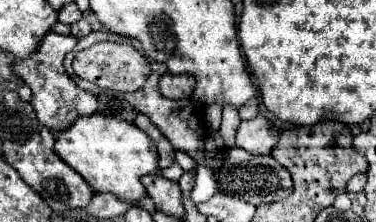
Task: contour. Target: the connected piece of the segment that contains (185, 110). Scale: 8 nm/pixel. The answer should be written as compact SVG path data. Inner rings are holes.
M156 64L156 76L150 76L148 82L142 86L142 90L132 94L132 108L136 112L146 114L160 128L160 132L172 142L174 150L186 152L196 160L196 164L202 164L202 162L206 162L204 140L208 138L208 124L206 124L206 118L204 118L204 106L200 106L192 96L186 98L186 100L162 98L162 94L158 92L158 80L164 72L166 72L166 66Z

